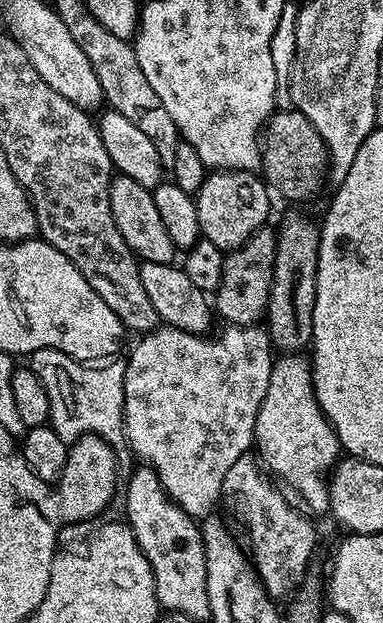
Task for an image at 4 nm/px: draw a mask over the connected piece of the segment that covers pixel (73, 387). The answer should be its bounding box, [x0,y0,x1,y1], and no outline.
[27,351,135,472]

